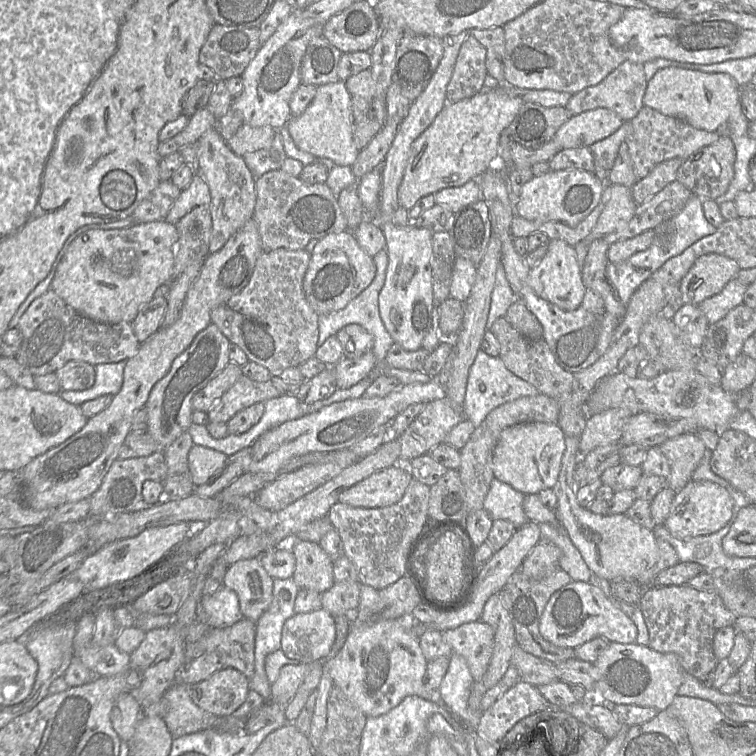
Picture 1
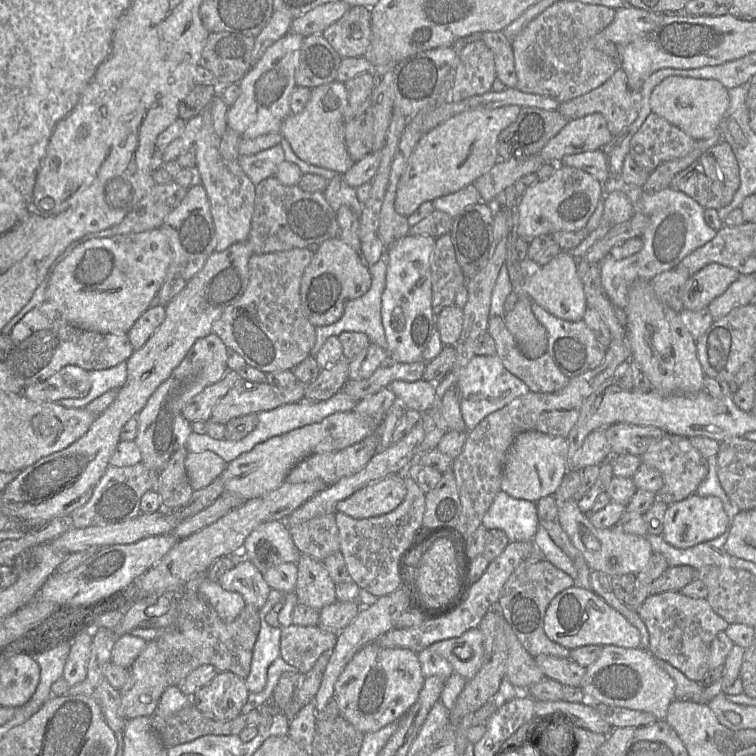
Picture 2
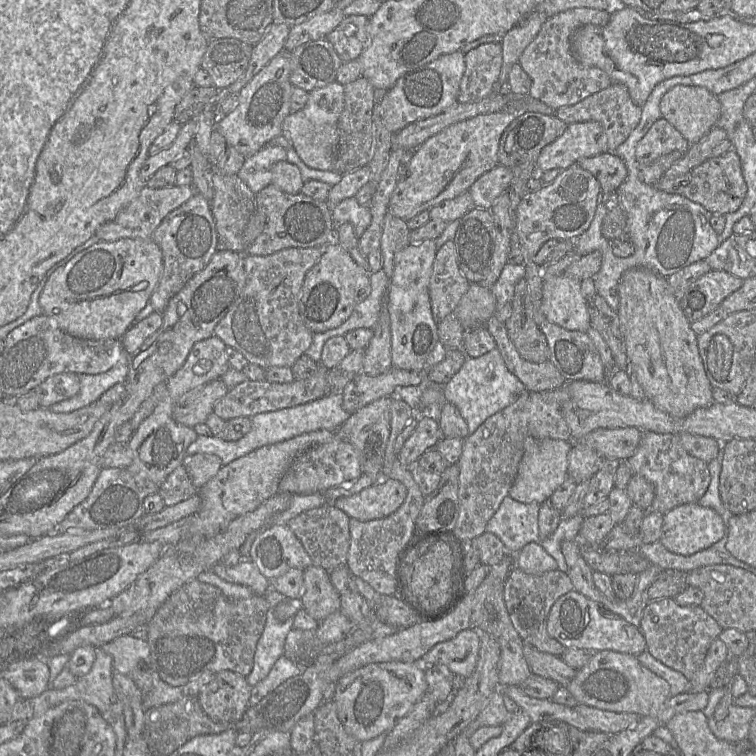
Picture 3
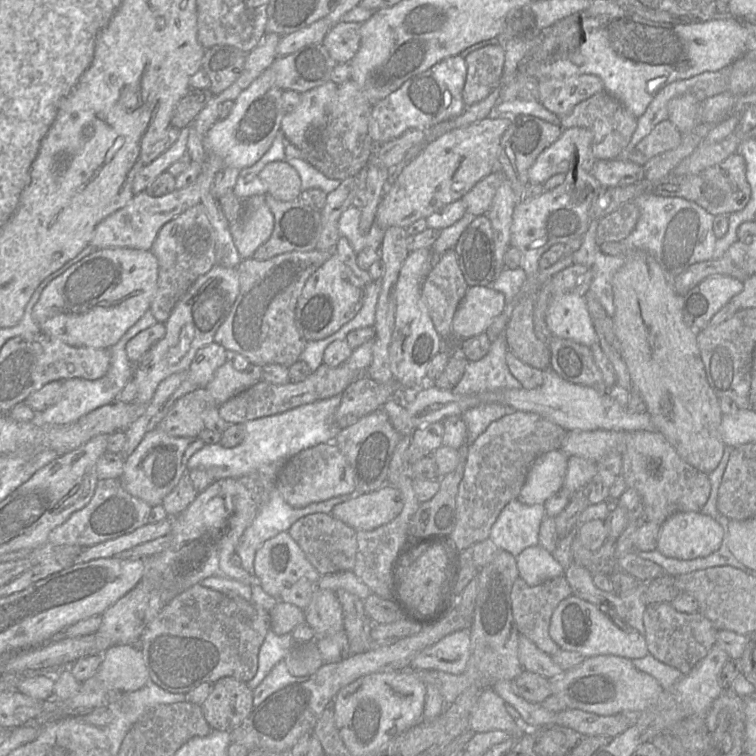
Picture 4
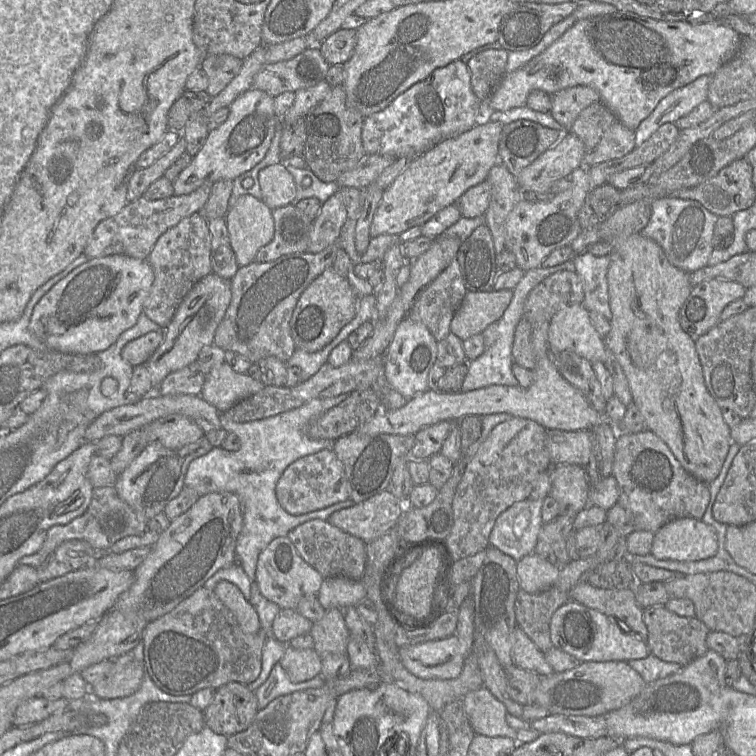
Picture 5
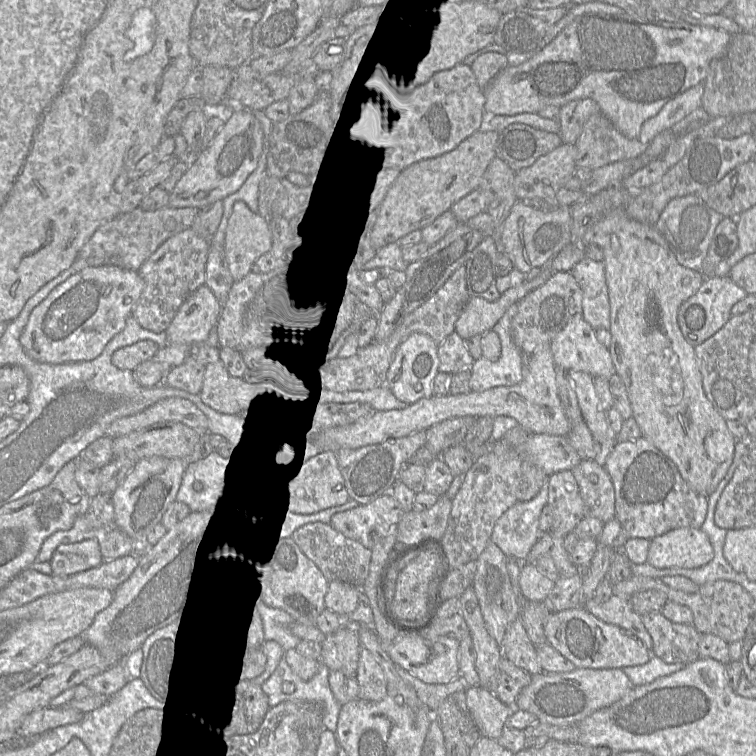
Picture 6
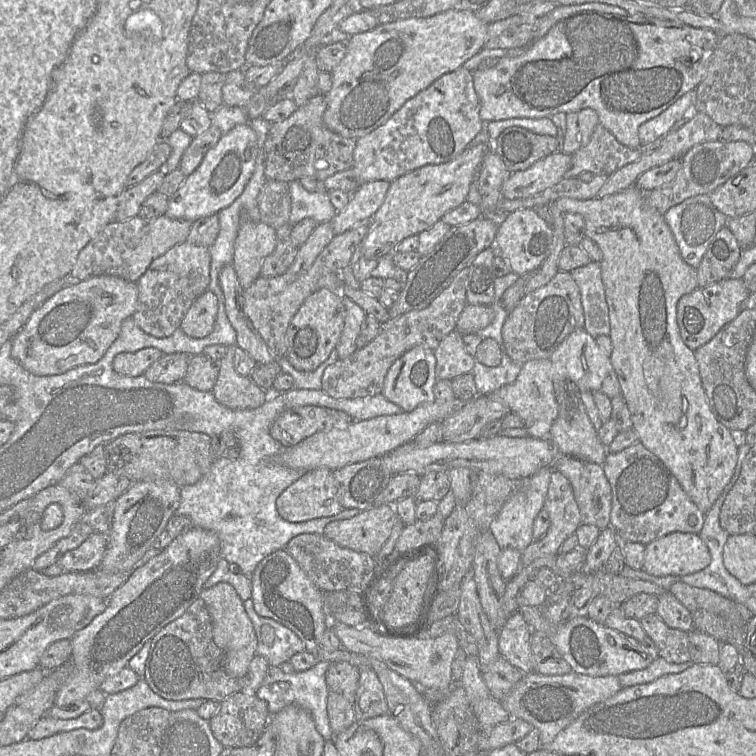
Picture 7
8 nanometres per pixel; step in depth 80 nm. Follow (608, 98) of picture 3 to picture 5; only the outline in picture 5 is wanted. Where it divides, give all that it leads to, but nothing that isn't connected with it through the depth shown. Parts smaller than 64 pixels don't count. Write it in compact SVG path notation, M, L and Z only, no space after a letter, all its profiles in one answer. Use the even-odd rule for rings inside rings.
M601 101L585 108L569 130L578 136L584 144L583 166L590 168L596 164L621 158L635 147L635 131L626 128Z

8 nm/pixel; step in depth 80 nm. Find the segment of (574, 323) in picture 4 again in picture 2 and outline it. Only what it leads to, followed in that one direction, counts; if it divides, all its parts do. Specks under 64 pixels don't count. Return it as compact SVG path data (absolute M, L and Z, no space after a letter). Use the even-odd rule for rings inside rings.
M562 250L546 265L532 269L524 279L522 290L533 302L558 318L571 322L583 320L587 303L578 263L569 251Z

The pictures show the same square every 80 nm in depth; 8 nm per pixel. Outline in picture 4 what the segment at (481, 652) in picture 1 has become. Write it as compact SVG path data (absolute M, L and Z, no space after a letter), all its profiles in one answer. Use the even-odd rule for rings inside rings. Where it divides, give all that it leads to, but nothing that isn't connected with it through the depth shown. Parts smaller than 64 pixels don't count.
M465 628L424 648L413 658L410 668L416 671L437 670L460 675L466 669L469 656L470 628Z

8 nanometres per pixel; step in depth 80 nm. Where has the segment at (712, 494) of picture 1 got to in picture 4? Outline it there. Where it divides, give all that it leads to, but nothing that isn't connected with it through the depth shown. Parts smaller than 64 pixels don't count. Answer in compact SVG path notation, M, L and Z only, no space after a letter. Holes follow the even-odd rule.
M677 512L660 526L656 549L664 556L690 560L718 550L722 526L701 512Z

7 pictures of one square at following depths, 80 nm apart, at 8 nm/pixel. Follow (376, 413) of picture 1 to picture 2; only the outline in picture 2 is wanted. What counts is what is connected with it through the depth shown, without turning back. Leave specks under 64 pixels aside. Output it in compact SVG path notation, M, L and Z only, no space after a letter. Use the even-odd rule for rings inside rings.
M354 411L336 412L325 417L322 421L294 429L288 433L272 437L255 445L251 450L242 453L228 462L220 474L224 491L240 495L245 500L264 496L277 489L284 482L290 469L303 459L318 453L334 452L354 445L373 433L371 424Z

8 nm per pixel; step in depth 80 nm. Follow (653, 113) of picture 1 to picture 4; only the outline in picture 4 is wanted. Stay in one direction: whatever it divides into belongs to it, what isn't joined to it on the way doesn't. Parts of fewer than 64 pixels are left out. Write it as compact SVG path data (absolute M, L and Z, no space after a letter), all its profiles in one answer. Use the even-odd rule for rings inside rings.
M664 120L658 123L653 130L644 137L630 152L625 152L623 157L630 162L643 166L651 158L662 154L666 151L672 150L680 145L682 137L678 129L669 120Z

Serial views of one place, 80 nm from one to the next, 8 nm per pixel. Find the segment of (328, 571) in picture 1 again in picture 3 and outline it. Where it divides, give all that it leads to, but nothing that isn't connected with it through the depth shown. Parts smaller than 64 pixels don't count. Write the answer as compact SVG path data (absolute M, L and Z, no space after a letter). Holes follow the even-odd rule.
M312 564L303 570L301 607L318 622L341 608L340 595L333 586L329 572Z

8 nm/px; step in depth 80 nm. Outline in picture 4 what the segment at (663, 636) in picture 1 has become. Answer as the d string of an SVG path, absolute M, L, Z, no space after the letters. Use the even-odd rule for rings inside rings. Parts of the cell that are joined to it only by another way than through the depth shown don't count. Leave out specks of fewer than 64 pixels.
M670 602L649 604L643 615L645 640L649 653L658 661L678 669L683 675L702 660L716 643L719 631L710 620L698 611L682 613Z

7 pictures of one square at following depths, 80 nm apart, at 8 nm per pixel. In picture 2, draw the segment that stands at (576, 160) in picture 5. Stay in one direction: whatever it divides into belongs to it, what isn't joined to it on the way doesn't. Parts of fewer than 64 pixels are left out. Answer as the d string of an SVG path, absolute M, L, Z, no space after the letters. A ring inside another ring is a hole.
M592 113L569 120L541 150L544 163L560 165L561 159L570 154L600 150L609 143L612 135L604 116Z

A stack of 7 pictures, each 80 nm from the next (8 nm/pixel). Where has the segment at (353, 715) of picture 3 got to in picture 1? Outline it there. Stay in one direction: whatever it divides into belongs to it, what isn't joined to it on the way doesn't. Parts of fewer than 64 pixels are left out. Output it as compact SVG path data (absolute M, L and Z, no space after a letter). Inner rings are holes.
M351 616L351 627L341 650L322 660L334 685L366 715L377 717L396 707L405 697L417 695L438 703L439 690L426 687L424 675L428 661L420 647L419 636L413 631L412 616L361 624Z

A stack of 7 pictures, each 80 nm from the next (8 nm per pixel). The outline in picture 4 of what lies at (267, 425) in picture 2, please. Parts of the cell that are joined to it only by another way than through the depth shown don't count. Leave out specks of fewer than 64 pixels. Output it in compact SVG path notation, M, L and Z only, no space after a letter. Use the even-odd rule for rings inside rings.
M335 395L328 399L301 405L283 413L248 420L242 423L245 430L245 436L239 445L233 448L225 448L221 446L220 443L205 444L190 457L187 463L187 471L195 468L205 468L213 471L216 480L222 478L239 478L257 472L261 468L278 460L289 459L299 452L318 444L333 443L337 434L342 430L333 421L335 410L340 405L341 400L341 395Z

